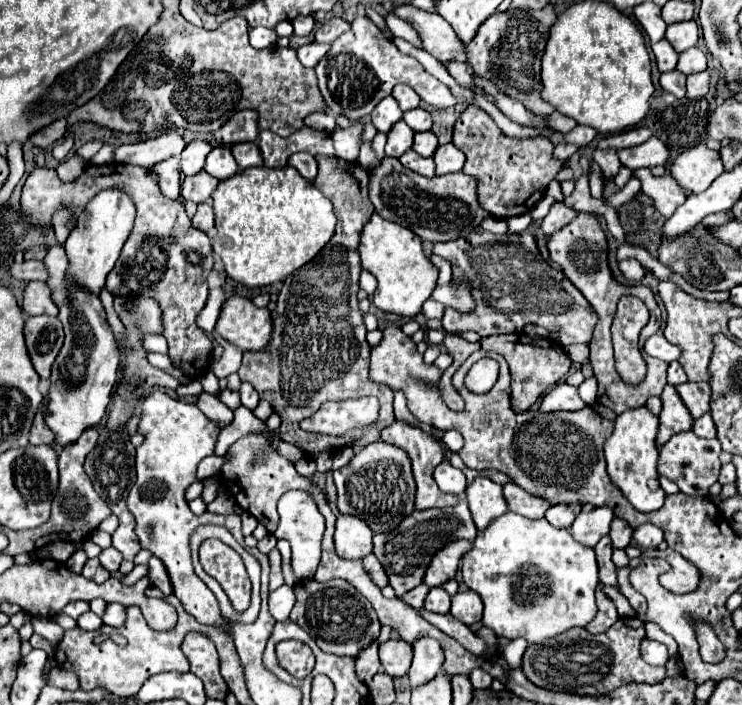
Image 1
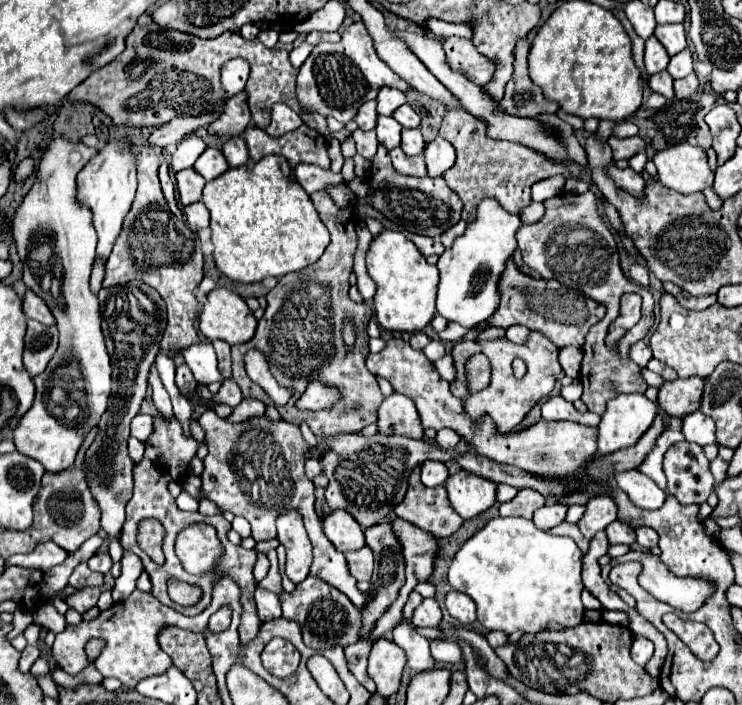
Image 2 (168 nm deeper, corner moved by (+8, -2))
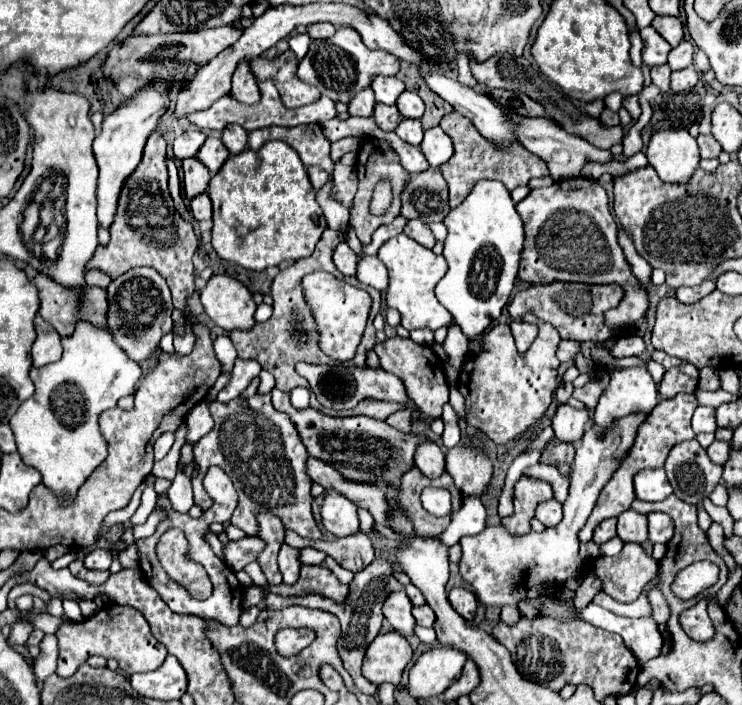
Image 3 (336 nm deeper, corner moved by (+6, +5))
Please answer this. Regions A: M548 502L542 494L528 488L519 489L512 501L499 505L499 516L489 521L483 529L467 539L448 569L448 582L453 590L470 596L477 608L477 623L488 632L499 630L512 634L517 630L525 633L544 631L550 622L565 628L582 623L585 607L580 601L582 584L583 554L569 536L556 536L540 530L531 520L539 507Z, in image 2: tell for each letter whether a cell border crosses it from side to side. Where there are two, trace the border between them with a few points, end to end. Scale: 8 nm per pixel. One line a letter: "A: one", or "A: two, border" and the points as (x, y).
A: two, border (498, 516), (521, 516), (530, 520)

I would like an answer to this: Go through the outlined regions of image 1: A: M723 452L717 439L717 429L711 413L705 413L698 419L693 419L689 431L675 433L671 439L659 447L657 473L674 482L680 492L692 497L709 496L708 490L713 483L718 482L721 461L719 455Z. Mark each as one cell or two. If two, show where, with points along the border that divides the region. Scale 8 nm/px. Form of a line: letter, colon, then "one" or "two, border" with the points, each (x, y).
A: two, border (691, 429), (695, 434), (703, 438), (716, 438)

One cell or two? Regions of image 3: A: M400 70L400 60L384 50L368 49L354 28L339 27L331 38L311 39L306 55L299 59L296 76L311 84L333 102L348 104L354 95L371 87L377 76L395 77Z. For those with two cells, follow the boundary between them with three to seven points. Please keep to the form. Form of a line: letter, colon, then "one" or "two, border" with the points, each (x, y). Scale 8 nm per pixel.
A: one

